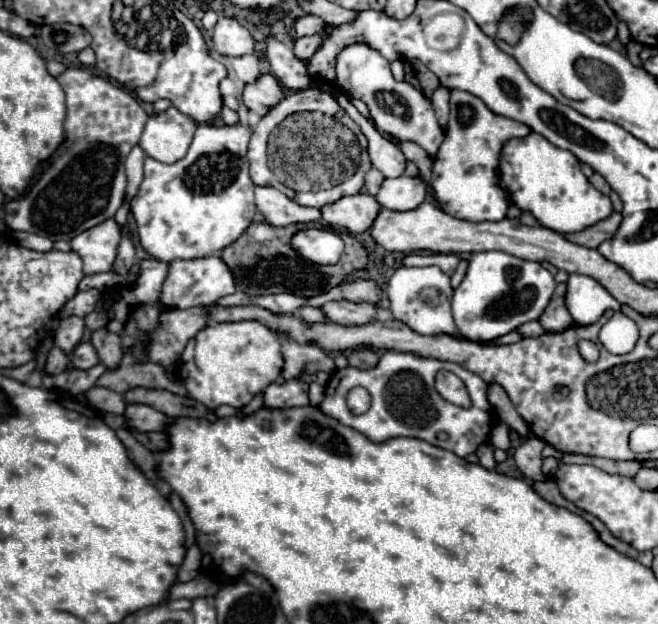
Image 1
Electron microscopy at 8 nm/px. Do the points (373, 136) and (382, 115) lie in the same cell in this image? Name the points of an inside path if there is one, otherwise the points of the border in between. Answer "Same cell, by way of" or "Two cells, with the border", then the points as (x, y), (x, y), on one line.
Two cells, with the border (370, 119), (370, 121), (372, 121), (372, 123), (375, 125), (375, 128), (380, 133), (388, 135), (388, 137), (396, 141)

